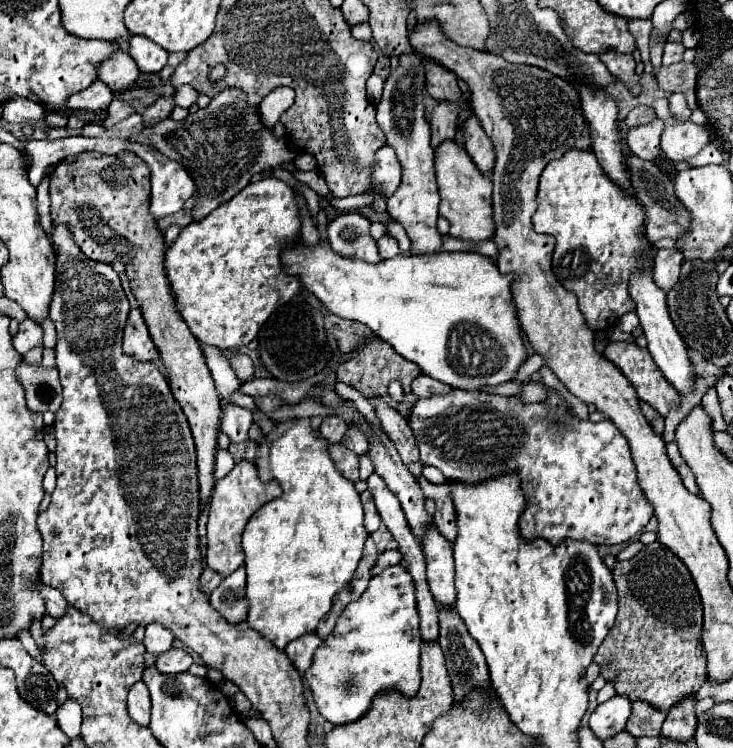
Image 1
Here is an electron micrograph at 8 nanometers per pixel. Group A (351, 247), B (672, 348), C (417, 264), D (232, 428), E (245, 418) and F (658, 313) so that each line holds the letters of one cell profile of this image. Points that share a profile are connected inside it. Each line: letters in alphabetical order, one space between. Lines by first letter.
A
B F
C
D E

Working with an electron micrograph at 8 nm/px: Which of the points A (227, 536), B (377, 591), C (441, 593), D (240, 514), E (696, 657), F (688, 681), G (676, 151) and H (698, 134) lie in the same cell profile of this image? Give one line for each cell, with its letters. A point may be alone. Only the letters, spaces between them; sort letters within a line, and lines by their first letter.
A D
B
C
E F
G H

